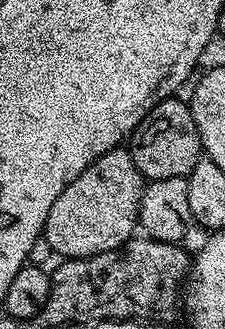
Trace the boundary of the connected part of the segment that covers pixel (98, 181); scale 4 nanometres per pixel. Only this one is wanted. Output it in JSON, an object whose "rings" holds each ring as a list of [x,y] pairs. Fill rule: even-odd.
{"rings":[[[116,149],[105,153],[77,177],[53,201],[49,217],[43,226],[42,238],[63,259],[87,259],[106,251],[115,251],[136,234],[139,222],[139,202],[145,180],[133,165],[130,150]]]}

